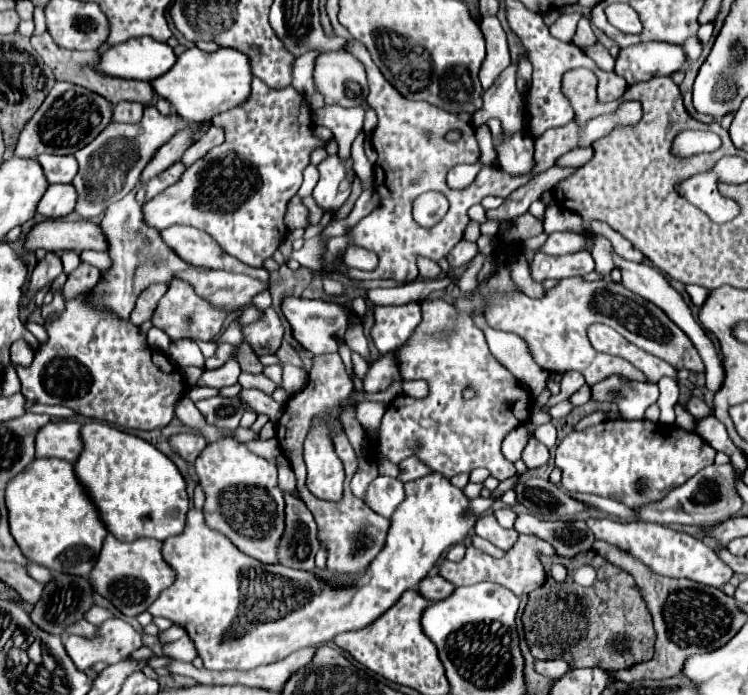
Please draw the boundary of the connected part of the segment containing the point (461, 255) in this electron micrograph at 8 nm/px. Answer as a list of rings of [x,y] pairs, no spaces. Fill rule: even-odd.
[[[460,239],[460,243],[448,253],[448,261],[450,261],[450,267],[454,269],[454,267],[460,267],[460,265],[468,263],[476,255],[478,255],[478,245],[470,243],[466,239]]]

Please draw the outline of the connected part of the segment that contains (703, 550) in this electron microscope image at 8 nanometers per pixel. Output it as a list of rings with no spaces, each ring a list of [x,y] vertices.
[[[608,517],[588,519],[586,525],[592,529],[596,539],[610,543],[622,549],[624,553],[632,553],[632,557],[642,561],[652,573],[674,577],[674,579],[684,577],[684,579],[692,579],[702,585],[712,585],[712,587],[722,587],[732,577],[732,569],[708,545],[704,545],[700,539],[672,531],[668,527],[654,525],[654,523],[642,523],[642,521],[620,523]]]

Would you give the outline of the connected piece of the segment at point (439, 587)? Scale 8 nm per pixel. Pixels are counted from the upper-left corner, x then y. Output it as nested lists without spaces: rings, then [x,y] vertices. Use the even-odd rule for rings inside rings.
[[[440,575],[424,577],[424,579],[418,583],[418,593],[420,593],[422,597],[426,597],[428,601],[444,599],[444,597],[448,597],[452,591],[454,591],[454,585],[452,585],[452,583],[446,583]]]

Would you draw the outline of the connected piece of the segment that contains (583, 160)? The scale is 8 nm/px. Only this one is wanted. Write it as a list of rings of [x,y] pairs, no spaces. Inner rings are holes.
[[[584,147],[584,149],[574,149],[566,155],[562,155],[556,163],[558,165],[576,165],[576,167],[582,167],[586,165],[590,159],[594,157],[594,149],[592,147]]]

